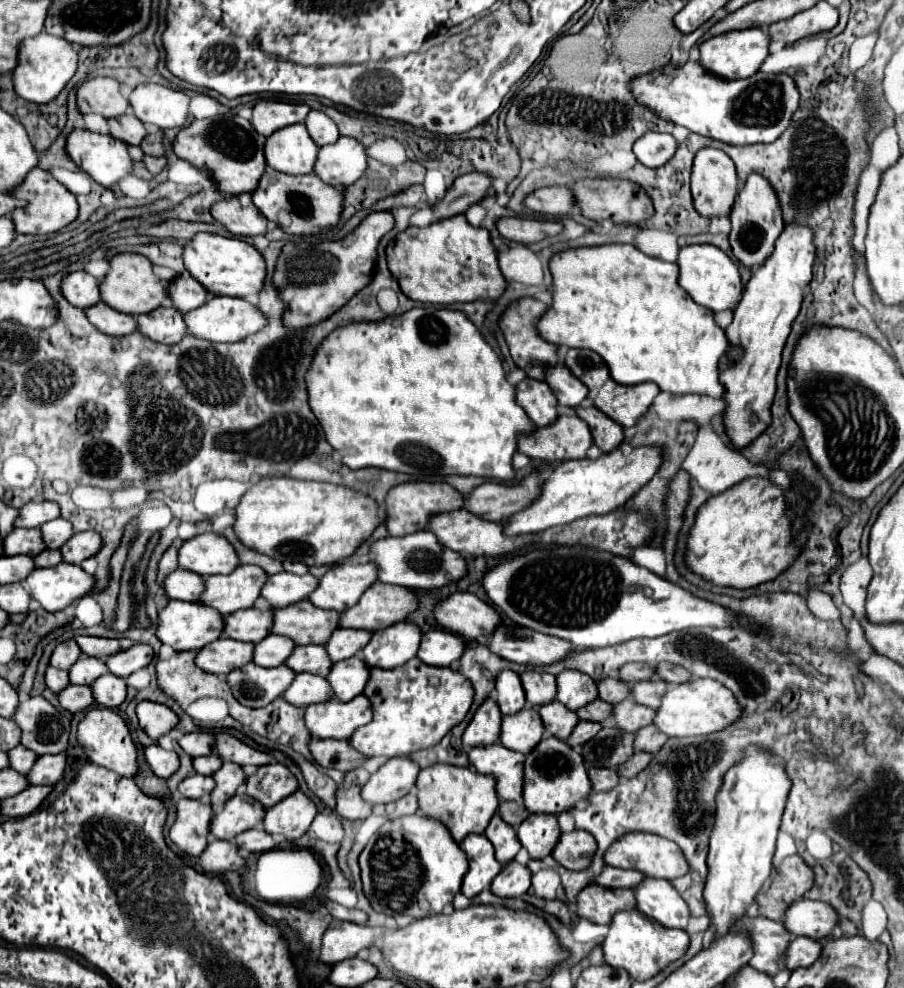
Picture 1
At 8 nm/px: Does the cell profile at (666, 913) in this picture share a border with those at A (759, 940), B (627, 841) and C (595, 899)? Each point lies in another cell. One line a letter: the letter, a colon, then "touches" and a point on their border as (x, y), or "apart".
A: apart
B: touches (658, 878)
C: touches (634, 897)

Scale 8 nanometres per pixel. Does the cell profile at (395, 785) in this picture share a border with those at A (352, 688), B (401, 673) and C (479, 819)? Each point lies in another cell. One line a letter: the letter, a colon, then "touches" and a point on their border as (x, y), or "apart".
A: apart
B: touches (398, 756)
C: touches (416, 779)

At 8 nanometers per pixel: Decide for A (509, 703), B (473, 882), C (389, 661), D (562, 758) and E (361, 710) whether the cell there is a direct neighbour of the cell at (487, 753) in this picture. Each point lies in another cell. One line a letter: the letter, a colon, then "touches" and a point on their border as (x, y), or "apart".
A: apart
B: apart
C: apart
D: touches (523, 777)
E: apart

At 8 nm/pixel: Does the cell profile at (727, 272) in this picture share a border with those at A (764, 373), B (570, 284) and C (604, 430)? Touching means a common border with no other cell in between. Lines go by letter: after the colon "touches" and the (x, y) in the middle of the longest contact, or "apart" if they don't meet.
A: touches (740, 299)
B: touches (688, 292)
C: apart

